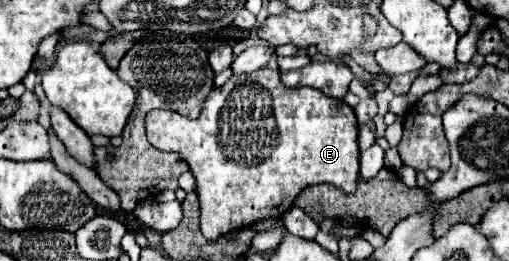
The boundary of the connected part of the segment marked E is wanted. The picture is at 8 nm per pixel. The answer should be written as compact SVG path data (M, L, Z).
M259 69L245 75L233 75L223 87L215 87L209 93L201 115L195 121L189 121L177 111L149 111L145 117L145 129L153 147L177 151L189 163L201 203L201 231L207 239L217 239L259 219L283 217L293 207L297 193L309 185L329 183L339 187L343 193L353 193L357 187L359 129L353 109L345 101L325 97L313 87L283 87L279 71Z

